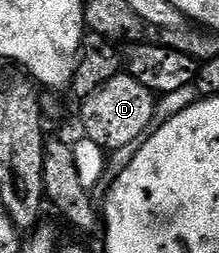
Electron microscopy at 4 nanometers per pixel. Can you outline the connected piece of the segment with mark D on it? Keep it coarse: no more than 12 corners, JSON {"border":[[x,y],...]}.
{"border":[[121,71],[82,98],[86,140],[134,146],[156,94]]}

